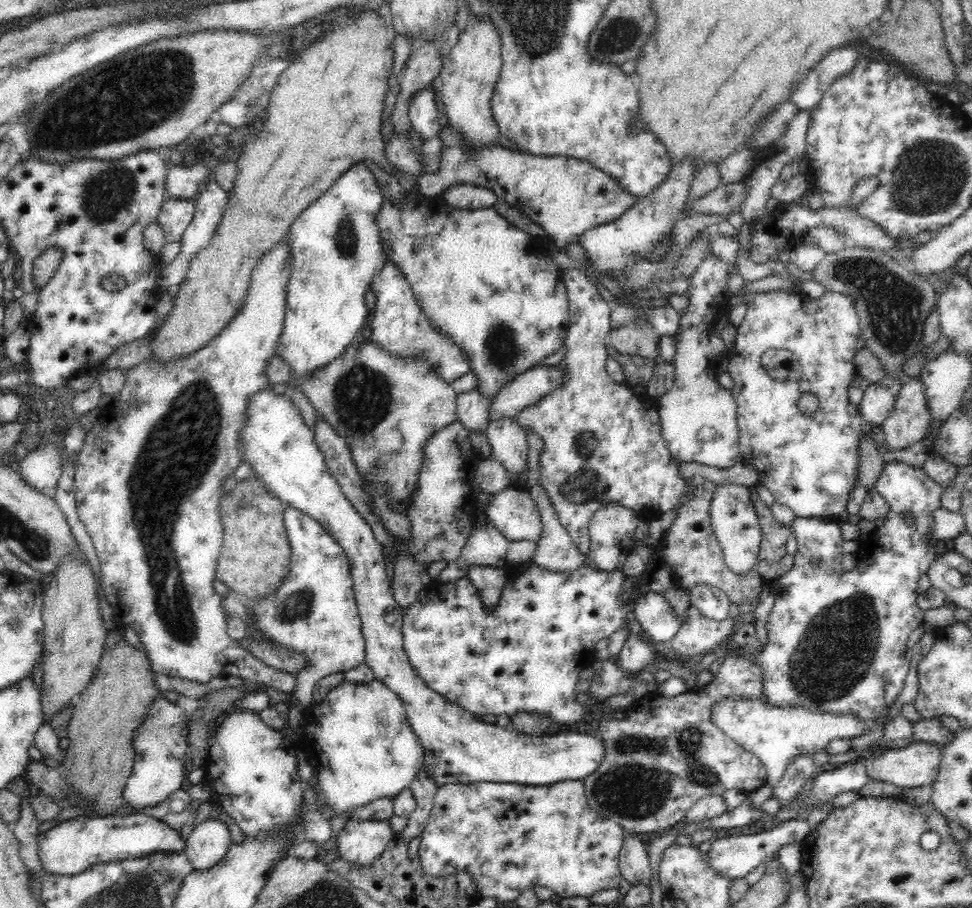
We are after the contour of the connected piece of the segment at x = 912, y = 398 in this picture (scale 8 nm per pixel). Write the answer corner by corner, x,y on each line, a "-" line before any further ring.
918,377
905,379
895,392
895,404
881,428
884,430
884,446
880,454
907,450
922,441
928,431
930,415
924,403
924,389

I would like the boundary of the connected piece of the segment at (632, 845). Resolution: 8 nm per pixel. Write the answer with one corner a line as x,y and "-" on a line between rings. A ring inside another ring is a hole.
636,836
625,838
620,851
618,869
621,878
628,882
629,886
644,884
650,888
652,877
650,873
651,860
647,855
647,846

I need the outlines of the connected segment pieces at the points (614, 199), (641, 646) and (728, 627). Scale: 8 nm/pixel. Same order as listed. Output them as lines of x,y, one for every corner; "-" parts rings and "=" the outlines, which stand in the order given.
448,126
439,132
439,139
442,154
439,170
417,178
417,195
436,197
448,188
464,184
490,190
498,200
526,214
533,223
542,227
547,237
552,239
558,252
567,254
569,246
573,242
578,242
579,237
584,235
586,230
613,222
612,220
622,216
638,200
623,190
608,174
582,160
575,160
568,156
532,156
530,153
518,153
498,145
484,147
467,156
466,151
462,149
460,139
=
629,631
624,647
615,661
617,666
626,674
634,675
653,660
653,646
645,644
636,633
=
688,606
675,638
672,649
682,657
706,655
738,628
739,622
734,619
717,620
704,616
699,608

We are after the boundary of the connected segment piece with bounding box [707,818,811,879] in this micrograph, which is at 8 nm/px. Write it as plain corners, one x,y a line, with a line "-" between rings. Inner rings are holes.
796,818
779,822
769,831
756,834
723,837
713,842
712,848
707,852
707,861
711,867
722,876
730,879
744,878
760,865
766,866
779,856
781,846
792,842
801,842
810,832
806,819

